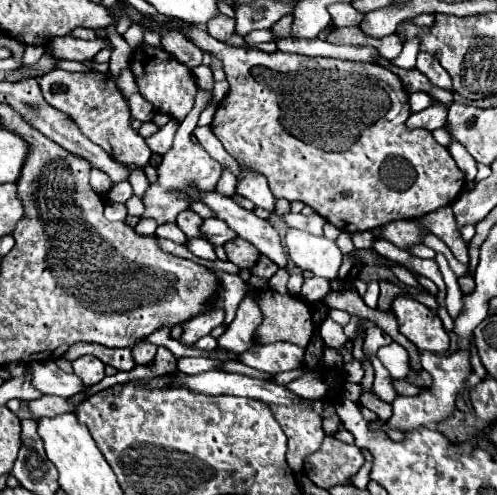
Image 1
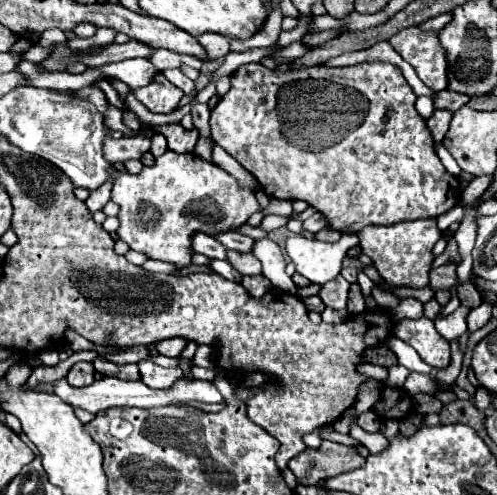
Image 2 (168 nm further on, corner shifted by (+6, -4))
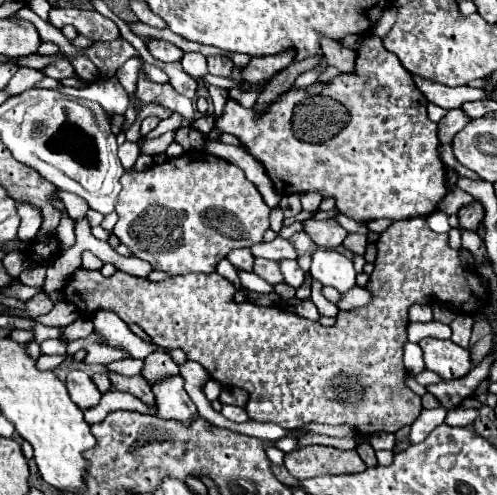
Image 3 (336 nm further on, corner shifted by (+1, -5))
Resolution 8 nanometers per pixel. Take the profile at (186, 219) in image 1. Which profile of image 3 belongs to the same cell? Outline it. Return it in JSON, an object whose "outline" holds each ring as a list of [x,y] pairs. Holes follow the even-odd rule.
{"outline":[[[250,248],[232,250],[228,260],[234,264],[234,268],[238,268],[238,270],[244,270],[244,272],[252,272],[252,266],[254,266],[254,254],[250,252]]]}

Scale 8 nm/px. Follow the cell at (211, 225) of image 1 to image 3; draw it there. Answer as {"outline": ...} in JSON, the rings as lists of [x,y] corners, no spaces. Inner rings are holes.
{"outline":[[[276,236],[276,240],[272,240],[268,244],[260,242],[258,246],[252,246],[250,250],[252,250],[252,254],[256,254],[260,258],[268,258],[268,260],[276,260],[276,262],[286,260],[286,258],[290,258],[290,260],[298,258],[294,246],[288,240],[280,238],[280,236]]]}

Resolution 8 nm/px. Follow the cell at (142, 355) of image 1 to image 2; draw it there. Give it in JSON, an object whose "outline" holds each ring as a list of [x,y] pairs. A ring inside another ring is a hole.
{"outline":[[[151,357],[139,361],[137,365],[139,365],[139,371],[141,371],[141,379],[145,381],[145,385],[149,385],[153,389],[165,389],[167,385],[173,385],[173,381],[177,381],[177,377],[179,377],[177,369],[159,367],[151,361]]]}

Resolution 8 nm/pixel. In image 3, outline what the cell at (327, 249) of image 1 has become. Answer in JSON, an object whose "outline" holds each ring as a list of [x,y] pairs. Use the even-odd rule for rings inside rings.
{"outline":[[[318,248],[312,254],[310,274],[324,286],[332,286],[338,292],[348,292],[356,286],[356,270],[352,260],[336,250]]]}

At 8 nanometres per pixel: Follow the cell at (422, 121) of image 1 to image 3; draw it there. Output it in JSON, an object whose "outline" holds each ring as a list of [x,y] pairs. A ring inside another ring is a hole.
{"outline":[[[450,110],[440,122],[438,122],[438,140],[442,144],[450,144],[452,138],[470,122],[470,118],[462,110]]]}

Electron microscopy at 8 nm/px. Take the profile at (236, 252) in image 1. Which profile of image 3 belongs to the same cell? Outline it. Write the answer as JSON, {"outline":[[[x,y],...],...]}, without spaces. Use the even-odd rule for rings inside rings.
{"outline":[[[256,258],[256,262],[254,262],[254,274],[258,274],[260,278],[264,278],[272,286],[284,282],[284,276],[280,272],[280,264],[278,262],[270,262],[266,258]]]}

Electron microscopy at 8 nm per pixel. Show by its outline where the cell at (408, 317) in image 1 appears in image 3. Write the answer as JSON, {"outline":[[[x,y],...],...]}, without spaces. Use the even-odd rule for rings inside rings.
{"outline":[[[424,338],[420,340],[420,348],[424,352],[426,368],[436,372],[442,380],[458,380],[472,368],[470,352],[452,340]]]}

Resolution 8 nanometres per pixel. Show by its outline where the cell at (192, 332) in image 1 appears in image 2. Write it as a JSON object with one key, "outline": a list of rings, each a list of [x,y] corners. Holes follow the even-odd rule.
{"outline":[[[171,337],[171,339],[165,339],[161,343],[155,345],[155,349],[161,353],[161,355],[167,355],[167,357],[177,357],[183,353],[183,349],[187,347],[189,341],[185,341],[183,337]]]}

